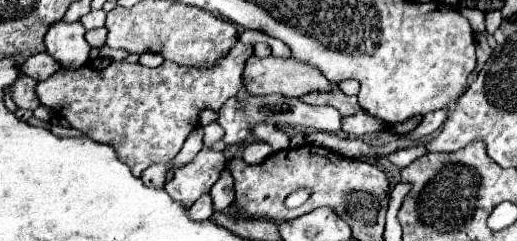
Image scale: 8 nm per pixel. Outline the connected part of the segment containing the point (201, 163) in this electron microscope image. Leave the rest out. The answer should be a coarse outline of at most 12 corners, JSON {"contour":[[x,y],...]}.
{"contour":[[218,122],[202,126],[202,152],[174,170],[164,188],[190,208],[210,192],[224,154],[208,150],[220,140]]}

